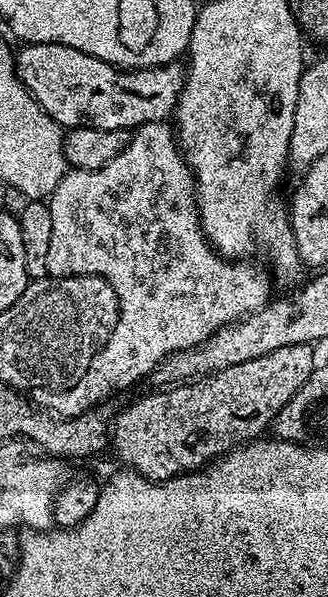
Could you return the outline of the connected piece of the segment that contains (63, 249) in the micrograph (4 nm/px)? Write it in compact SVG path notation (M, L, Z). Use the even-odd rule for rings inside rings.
M155 121L154 123L146 123L140 125L129 136L128 145L114 159L110 159L110 163L106 163L106 167L98 167L97 169L72 169L65 173L64 178L58 183L58 187L52 192L51 197L47 198L47 205L50 207L50 219L54 226L54 231L50 235L50 255L46 259L46 267L48 268L48 276L50 277L101 277L106 279L106 283L110 283L110 287L114 287L114 291L118 295L118 303L120 304L120 314L118 315L118 323L112 328L110 339L103 347L97 351L96 357L90 363L90 367L86 371L86 375L82 375L82 379L78 379L78 383L74 383L69 389L61 389L53 391L51 389L35 390L35 404L41 410L47 411L49 414L55 415L61 419L65 417L77 417L86 411L95 409L105 404L111 393L120 393L123 389L128 389L131 385L136 385L140 380L151 378L152 371L158 368L162 362L171 354L182 351L186 348L184 336L187 335L188 329L184 326L184 308L192 305L195 301L208 301L208 330L209 334L214 334L224 325L230 325L240 318L248 316L249 313L257 313L263 309L270 300L268 294L268 281L270 285L270 277L267 272L259 273L256 269L251 269L251 264L237 263L232 259L225 259L213 249L212 244L208 242L208 238L204 235L204 229L200 225L200 210L196 204L196 186L192 179L192 171L188 167L188 162L184 160L184 154L180 151L178 138L171 124Z

